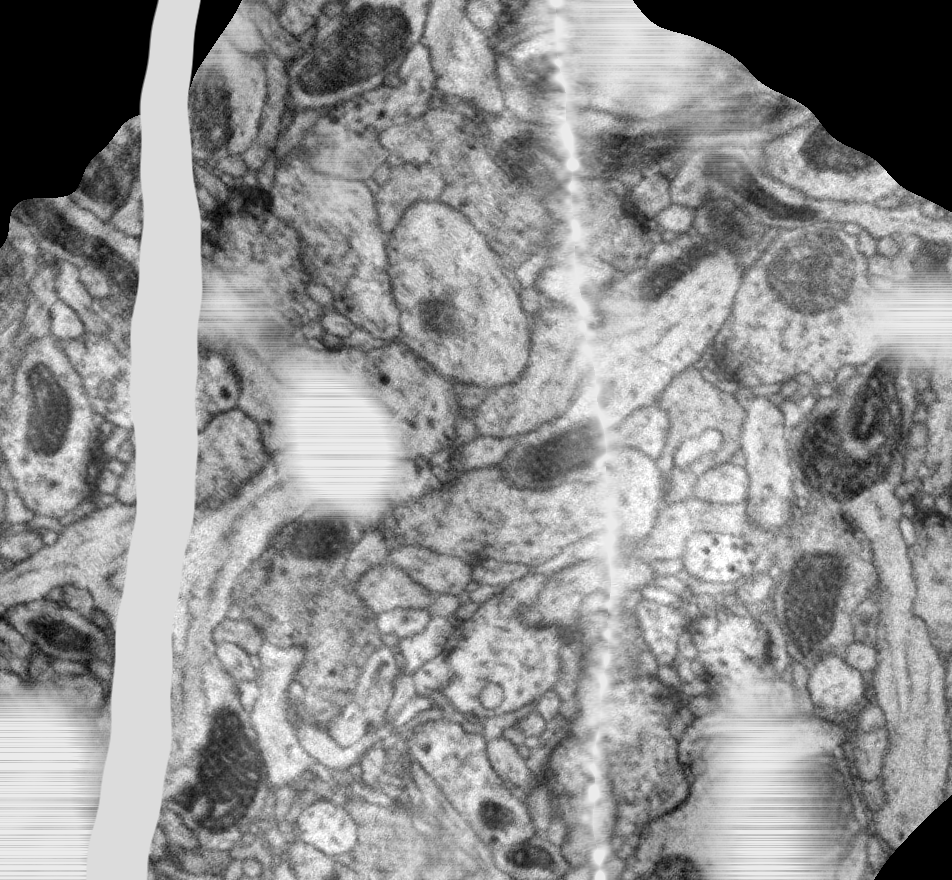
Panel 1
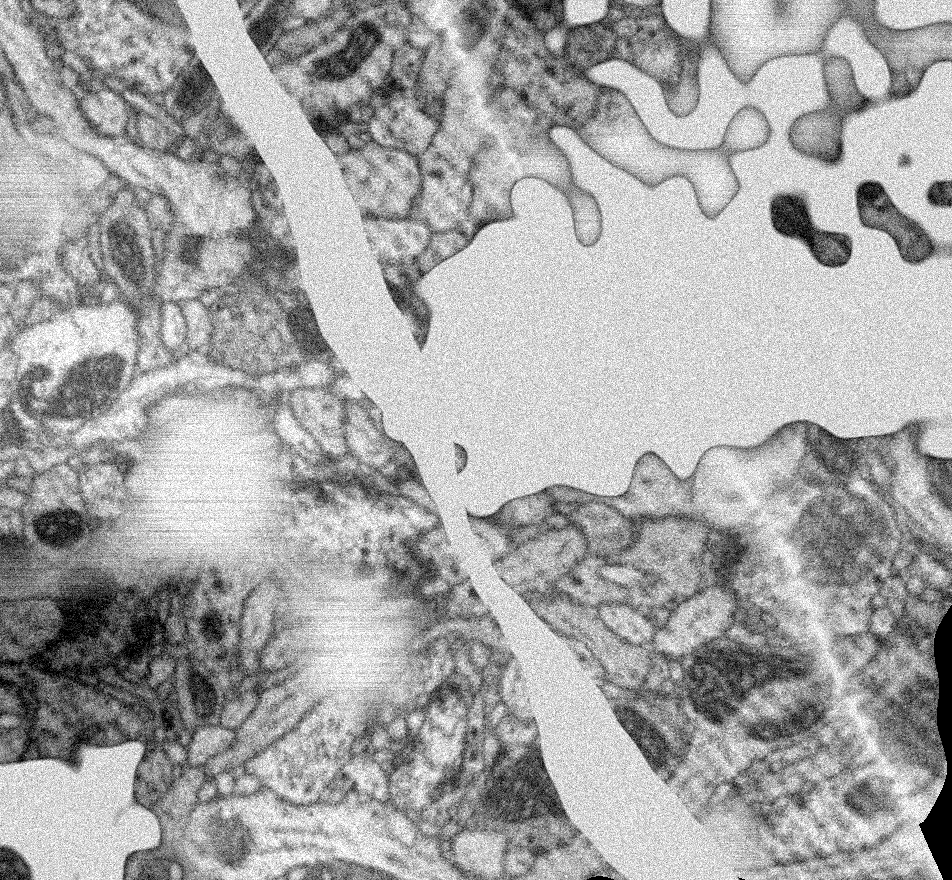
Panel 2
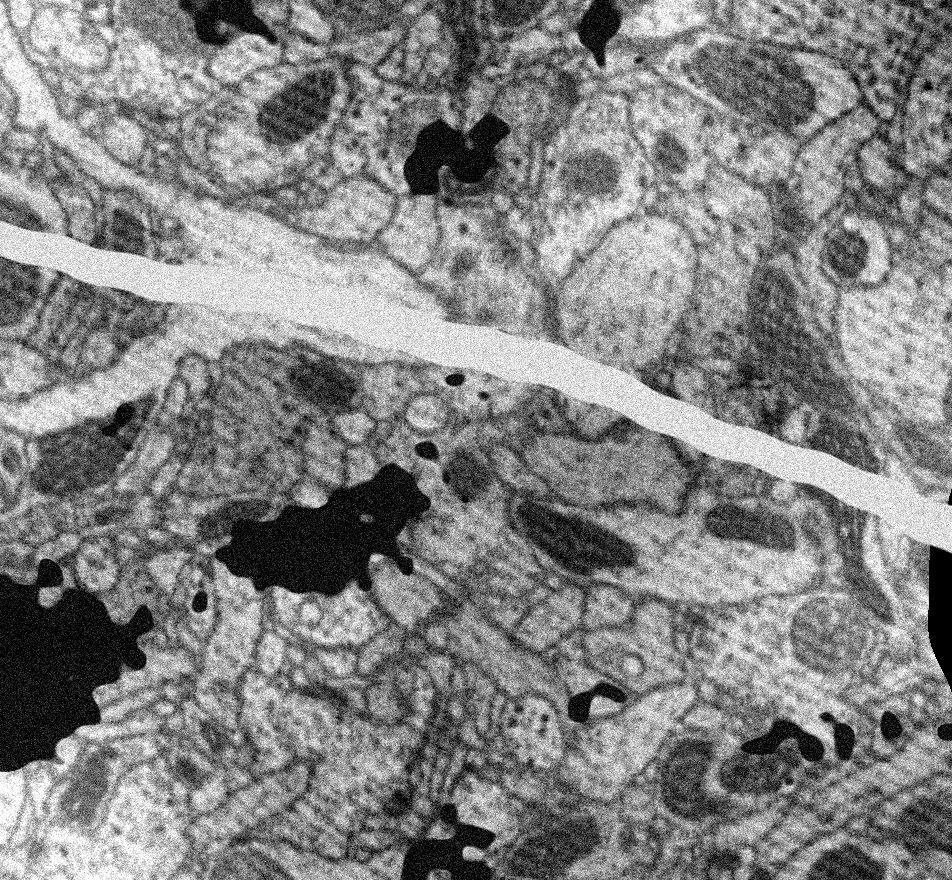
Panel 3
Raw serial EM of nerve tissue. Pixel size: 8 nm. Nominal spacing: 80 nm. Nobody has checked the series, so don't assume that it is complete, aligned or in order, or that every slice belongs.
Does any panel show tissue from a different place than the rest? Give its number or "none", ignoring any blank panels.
none

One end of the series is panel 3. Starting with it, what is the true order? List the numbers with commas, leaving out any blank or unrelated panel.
3, 1, 2

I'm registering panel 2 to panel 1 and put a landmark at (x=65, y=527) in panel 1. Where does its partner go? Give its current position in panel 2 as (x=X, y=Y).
(x=206, y=163)

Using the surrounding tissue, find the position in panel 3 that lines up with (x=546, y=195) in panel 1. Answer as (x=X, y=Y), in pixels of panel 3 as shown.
(x=751, y=329)

